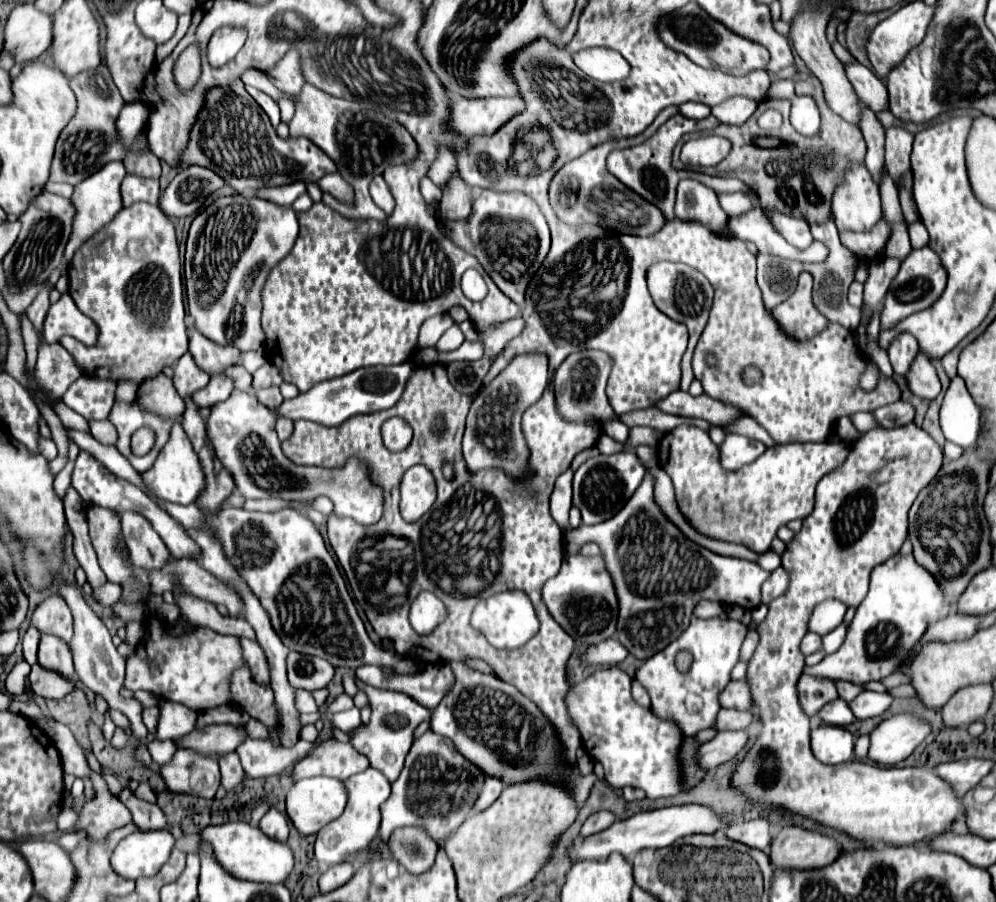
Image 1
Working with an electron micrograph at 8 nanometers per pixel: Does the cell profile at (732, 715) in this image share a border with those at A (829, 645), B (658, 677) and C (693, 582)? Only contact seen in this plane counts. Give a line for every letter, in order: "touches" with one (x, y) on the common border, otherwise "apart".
A: apart
B: touches (716, 716)
C: apart

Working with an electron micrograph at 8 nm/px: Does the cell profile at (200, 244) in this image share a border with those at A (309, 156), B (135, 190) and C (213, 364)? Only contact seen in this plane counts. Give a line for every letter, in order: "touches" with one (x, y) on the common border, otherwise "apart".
A: touches (244, 195)
B: apart
C: touches (208, 337)

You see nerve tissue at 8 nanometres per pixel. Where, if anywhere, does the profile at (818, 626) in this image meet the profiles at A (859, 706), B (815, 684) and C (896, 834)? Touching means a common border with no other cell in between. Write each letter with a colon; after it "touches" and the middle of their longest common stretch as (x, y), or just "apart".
A: apart
B: apart
C: touches (820, 604)

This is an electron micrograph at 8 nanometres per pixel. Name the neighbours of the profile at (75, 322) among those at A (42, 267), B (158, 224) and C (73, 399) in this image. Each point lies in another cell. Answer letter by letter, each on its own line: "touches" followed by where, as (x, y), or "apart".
A: apart
B: touches (84, 315)
C: apart

